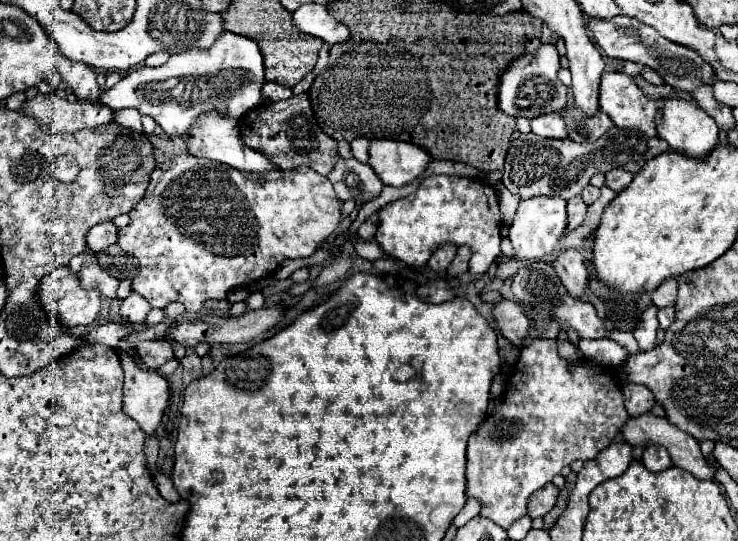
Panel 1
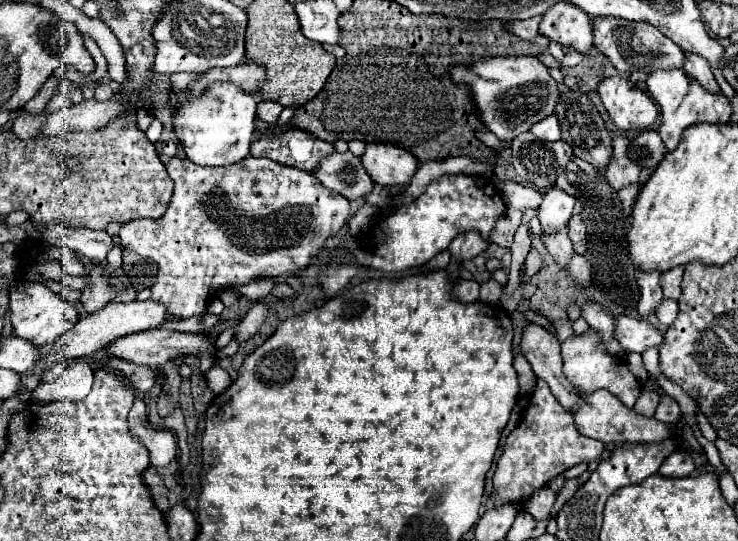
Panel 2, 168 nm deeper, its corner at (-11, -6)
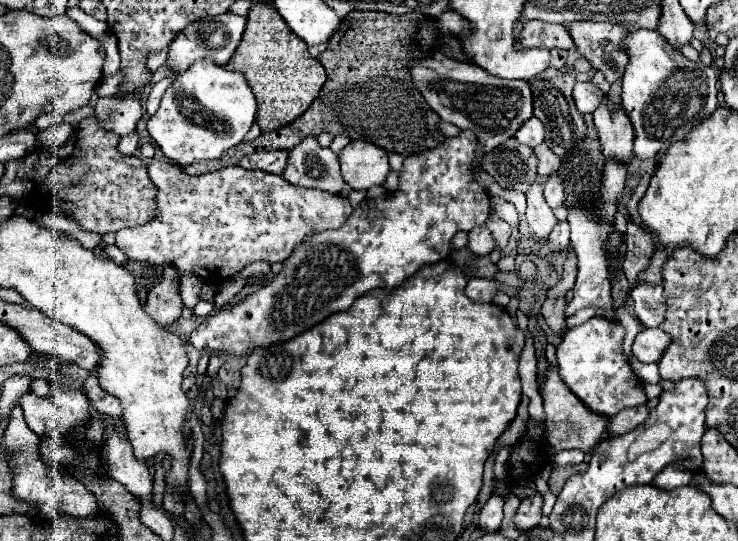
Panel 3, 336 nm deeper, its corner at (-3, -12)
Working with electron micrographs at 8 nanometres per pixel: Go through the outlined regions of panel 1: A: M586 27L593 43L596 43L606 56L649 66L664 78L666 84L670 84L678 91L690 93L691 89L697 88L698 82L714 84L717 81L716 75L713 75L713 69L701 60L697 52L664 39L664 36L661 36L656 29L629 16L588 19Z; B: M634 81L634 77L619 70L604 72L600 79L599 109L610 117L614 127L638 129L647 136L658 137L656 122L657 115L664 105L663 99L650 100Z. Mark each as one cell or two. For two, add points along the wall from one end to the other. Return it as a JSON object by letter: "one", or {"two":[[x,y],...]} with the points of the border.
{"A":"one","B":"one"}

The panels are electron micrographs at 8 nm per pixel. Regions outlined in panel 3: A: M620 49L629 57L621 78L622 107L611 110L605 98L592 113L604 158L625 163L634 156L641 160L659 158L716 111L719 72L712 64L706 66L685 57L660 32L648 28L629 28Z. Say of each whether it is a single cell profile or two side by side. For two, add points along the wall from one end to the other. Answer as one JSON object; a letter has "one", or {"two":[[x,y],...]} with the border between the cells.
{"A":{"two":[[622,106],[634,133],[632,148],[634,155]]}}

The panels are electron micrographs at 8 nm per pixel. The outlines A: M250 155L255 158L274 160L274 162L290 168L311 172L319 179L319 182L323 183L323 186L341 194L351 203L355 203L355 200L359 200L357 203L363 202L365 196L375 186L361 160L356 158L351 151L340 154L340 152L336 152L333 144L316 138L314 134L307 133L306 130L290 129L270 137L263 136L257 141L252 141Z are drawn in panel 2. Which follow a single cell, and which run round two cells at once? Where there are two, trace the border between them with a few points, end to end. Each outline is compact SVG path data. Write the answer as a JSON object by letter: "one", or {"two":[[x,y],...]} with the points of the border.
{"A":{"two":[[335,152],[331,152],[325,157],[313,172]]}}

